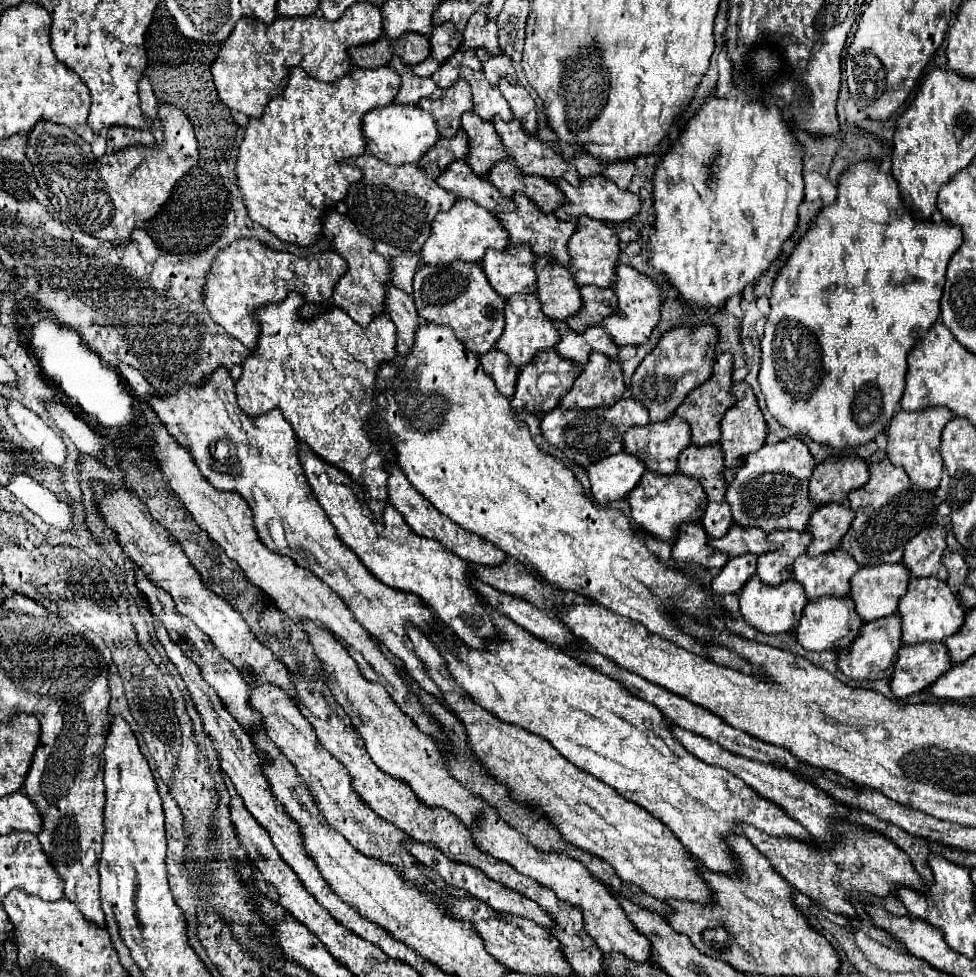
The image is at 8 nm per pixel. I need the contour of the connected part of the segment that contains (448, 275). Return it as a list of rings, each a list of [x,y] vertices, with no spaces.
[[[442,263],[442,265],[422,265],[414,275],[414,303],[430,323],[448,325],[454,335],[474,353],[488,353],[496,339],[504,331],[504,305],[506,299],[500,297],[488,283],[486,273],[480,263]]]

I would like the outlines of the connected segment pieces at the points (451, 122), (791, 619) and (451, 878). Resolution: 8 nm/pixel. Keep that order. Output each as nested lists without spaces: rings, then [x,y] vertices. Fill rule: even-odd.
[[[458,79],[458,83],[450,89],[444,91],[444,97],[434,101],[434,99],[424,99],[420,107],[428,113],[434,115],[436,125],[440,127],[442,137],[456,137],[460,129],[460,117],[466,111],[472,111],[472,89],[464,79]]]
[[[752,575],[740,591],[740,609],[742,609],[744,621],[762,633],[786,633],[796,629],[806,603],[808,603],[806,591],[796,579],[788,579],[776,587],[770,587],[770,585],[764,585],[758,575]]]
[[[412,839],[412,855],[416,855],[416,859],[420,863],[424,863],[426,867],[434,869],[448,885],[464,889],[476,899],[484,899],[484,903],[488,903],[492,909],[532,919],[540,927],[544,927],[544,923],[548,923],[548,915],[544,915],[544,911],[540,911],[540,907],[536,907],[536,903],[532,903],[530,899],[524,899],[522,895],[516,895],[516,891],[508,891],[508,887],[500,887],[500,883],[496,883],[492,879],[484,879],[484,875],[480,875],[480,871],[472,871],[472,867],[464,867],[464,863],[452,863],[450,859],[444,859],[444,855],[440,855],[440,851],[436,851],[434,847],[426,847],[426,843]]]

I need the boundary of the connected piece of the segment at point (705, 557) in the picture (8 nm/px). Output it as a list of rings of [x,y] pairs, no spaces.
[[[700,521],[684,523],[684,527],[680,527],[680,537],[674,543],[672,555],[674,559],[680,561],[694,561],[704,567],[716,567],[716,569],[720,569],[728,561],[728,555],[708,545],[708,535]]]

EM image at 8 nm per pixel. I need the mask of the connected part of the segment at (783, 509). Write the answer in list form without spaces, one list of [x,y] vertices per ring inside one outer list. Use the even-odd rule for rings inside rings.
[[[798,437],[782,439],[750,453],[726,491],[726,501],[732,507],[734,521],[744,527],[760,527],[766,533],[776,529],[804,531],[810,515],[816,511],[816,503],[808,499],[808,481],[814,465],[814,457]]]

